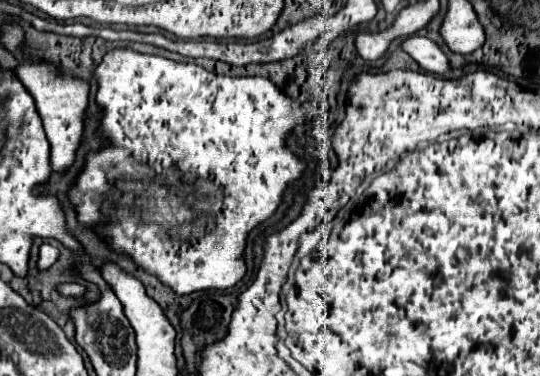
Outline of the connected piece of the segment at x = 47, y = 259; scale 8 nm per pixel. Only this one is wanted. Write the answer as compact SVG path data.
M41 244L37 268L39 268L39 270L47 270L47 268L51 268L57 260L59 260L59 250L57 250L55 246L51 246L51 244Z

